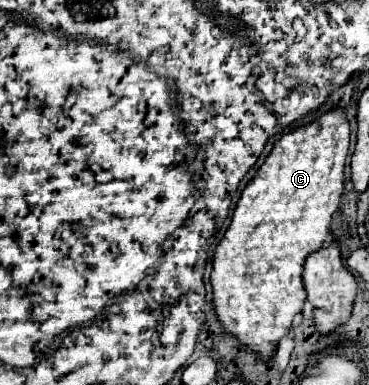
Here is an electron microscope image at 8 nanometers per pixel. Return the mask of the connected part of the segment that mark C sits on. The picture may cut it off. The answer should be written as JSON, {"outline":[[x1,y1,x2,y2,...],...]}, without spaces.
{"outline":[[333,108,307,126,281,136,255,178,245,186,233,220,213,256,213,304,223,328,235,334,249,350,267,360,277,342,287,334,295,314,303,310,307,292,303,288,303,264,309,252,317,250,329,236,329,226,345,184,345,158,349,150,349,120,343,108]]}

